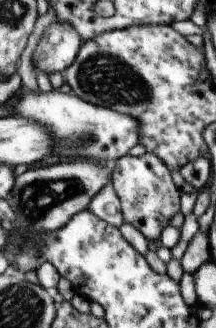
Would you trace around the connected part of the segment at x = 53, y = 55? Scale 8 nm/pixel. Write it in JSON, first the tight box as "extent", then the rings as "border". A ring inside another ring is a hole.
{"extent":[31,21,81,74],"border":[[[53,21],[45,28],[31,62],[45,74],[63,73],[73,64],[81,45],[81,36],[72,26],[67,22]]]}

